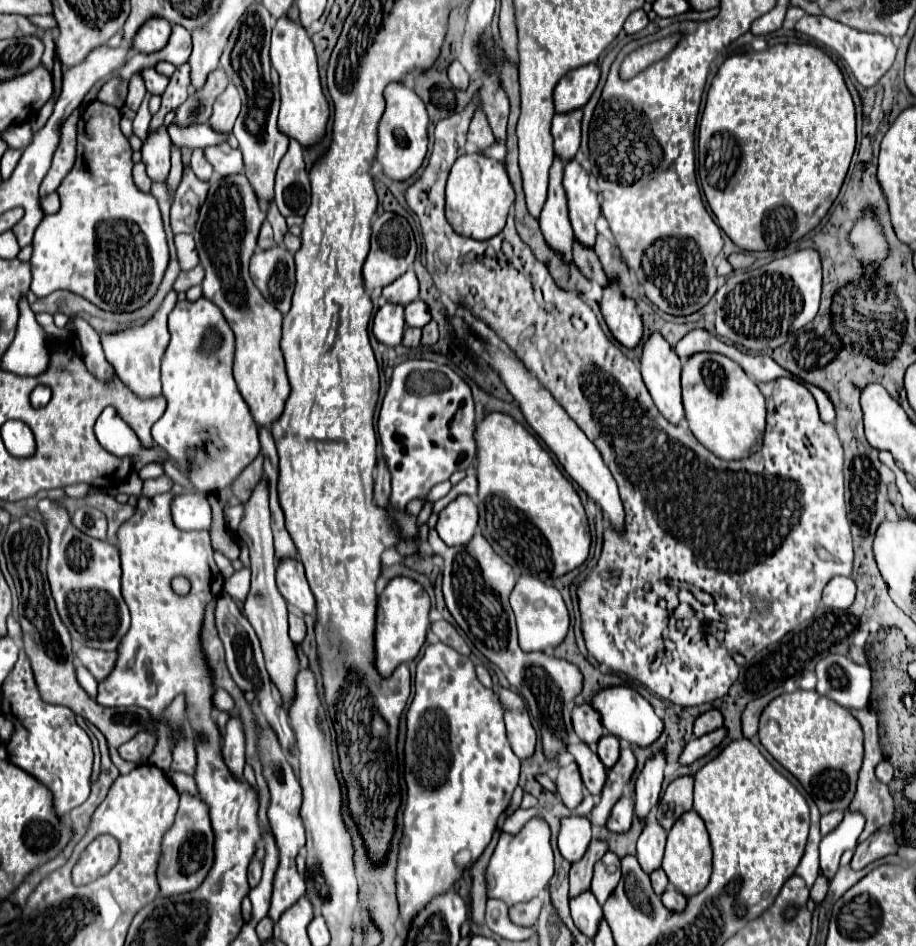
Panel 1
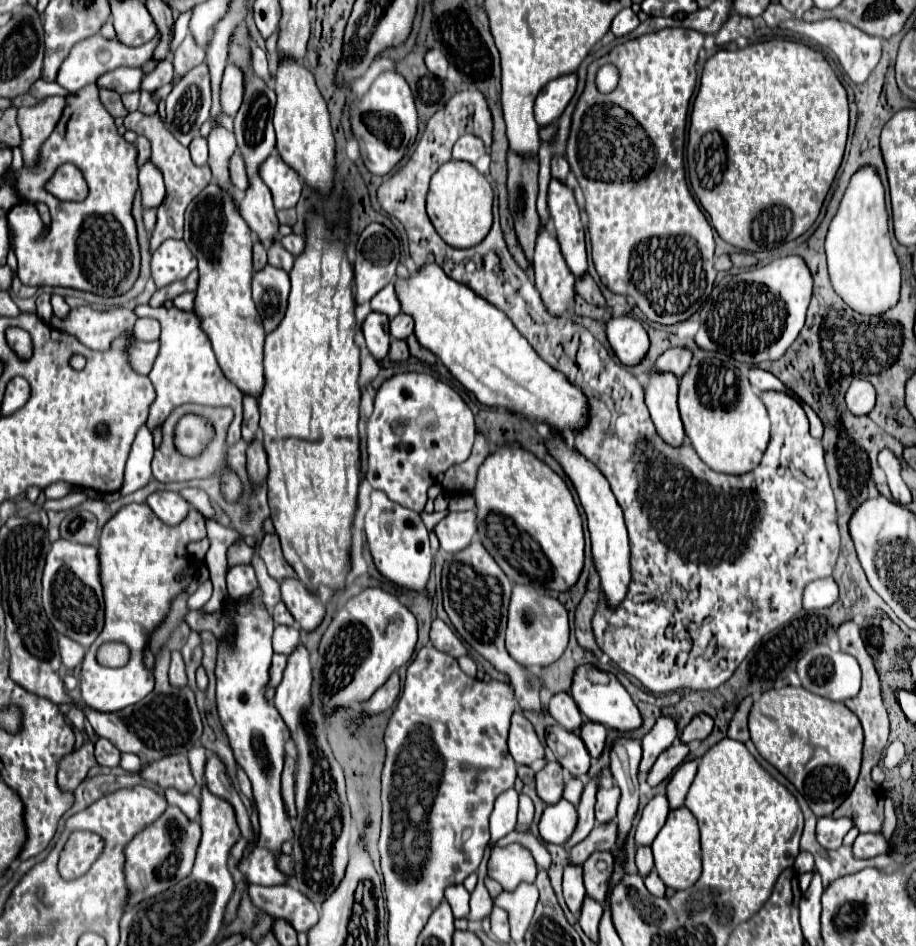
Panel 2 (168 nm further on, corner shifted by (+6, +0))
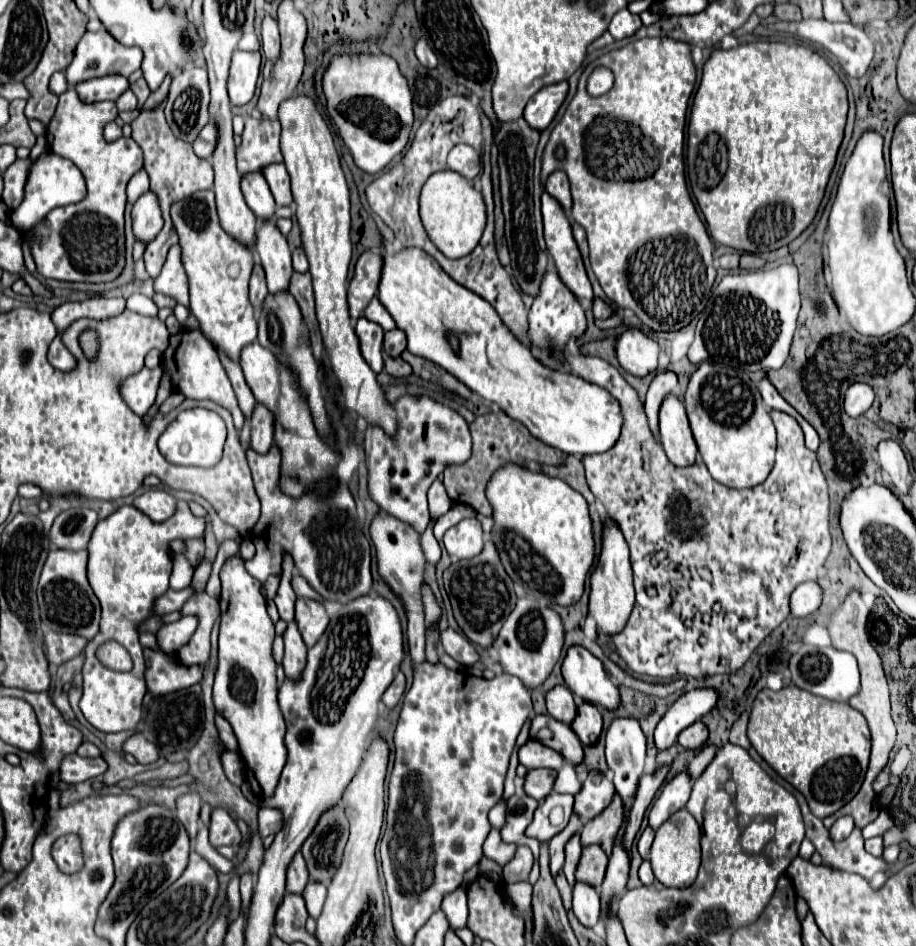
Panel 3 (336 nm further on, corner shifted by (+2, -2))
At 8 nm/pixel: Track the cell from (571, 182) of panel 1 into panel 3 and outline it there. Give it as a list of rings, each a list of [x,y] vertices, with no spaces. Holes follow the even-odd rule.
[[[549,192],[541,196],[541,212],[545,226],[545,242],[551,252],[561,280],[571,288],[577,298],[593,298],[593,288],[587,278],[581,252],[573,238],[573,228],[569,216]]]

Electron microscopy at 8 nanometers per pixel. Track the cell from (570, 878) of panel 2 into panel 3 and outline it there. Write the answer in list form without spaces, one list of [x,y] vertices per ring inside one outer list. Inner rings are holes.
[[[573,836],[573,840],[569,840],[569,844],[565,846],[565,866],[563,866],[563,872],[567,876],[567,882],[571,886],[575,886],[575,870],[577,870],[577,864],[579,864],[579,858],[581,858],[581,842],[579,842],[579,836]]]

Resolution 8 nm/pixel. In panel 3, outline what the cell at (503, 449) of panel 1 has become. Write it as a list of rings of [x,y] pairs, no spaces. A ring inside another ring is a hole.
[[[513,462],[501,466],[491,476],[485,492],[487,500],[493,506],[491,538],[493,544],[497,546],[503,568],[511,576],[511,580],[515,584],[521,584],[529,596],[541,600],[543,604],[559,604],[559,606],[575,604],[583,594],[585,578],[595,556],[591,518],[585,498],[577,490],[573,490],[567,482],[551,478],[543,472],[531,472]]]

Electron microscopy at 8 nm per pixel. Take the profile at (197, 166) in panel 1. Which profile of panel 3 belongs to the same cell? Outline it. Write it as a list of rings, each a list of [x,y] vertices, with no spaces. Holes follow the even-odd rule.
[[[209,122],[209,124],[201,130],[201,134],[197,136],[197,140],[193,142],[195,154],[197,154],[199,158],[211,158],[215,144],[217,144],[217,132],[213,132],[213,122]]]

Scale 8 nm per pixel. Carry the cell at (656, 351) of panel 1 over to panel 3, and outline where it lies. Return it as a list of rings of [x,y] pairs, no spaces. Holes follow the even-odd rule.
[[[675,394],[665,396],[659,410],[661,444],[667,458],[677,466],[689,466],[697,458],[697,446],[685,416],[683,400]]]

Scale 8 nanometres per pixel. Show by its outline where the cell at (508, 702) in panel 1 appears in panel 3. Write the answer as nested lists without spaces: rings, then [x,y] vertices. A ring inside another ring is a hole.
[[[529,738],[521,748],[519,748],[519,762],[533,770],[533,768],[561,768],[563,766],[563,758],[559,756],[559,752],[547,748],[545,744],[541,744],[539,740]]]

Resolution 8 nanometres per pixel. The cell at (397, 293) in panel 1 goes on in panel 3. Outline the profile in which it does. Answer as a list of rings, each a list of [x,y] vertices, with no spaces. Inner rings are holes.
[[[373,298],[369,302],[369,306],[363,312],[367,316],[367,320],[373,320],[377,324],[383,326],[383,330],[393,330],[395,328],[395,320],[391,318],[391,314],[387,312],[387,308],[379,302],[379,298]]]

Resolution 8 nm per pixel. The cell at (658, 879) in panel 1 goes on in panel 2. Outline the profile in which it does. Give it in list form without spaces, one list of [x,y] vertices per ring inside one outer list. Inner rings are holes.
[[[637,846],[637,868],[639,868],[639,874],[641,876],[647,876],[651,870],[653,870],[653,854],[651,854],[651,848],[649,846]]]

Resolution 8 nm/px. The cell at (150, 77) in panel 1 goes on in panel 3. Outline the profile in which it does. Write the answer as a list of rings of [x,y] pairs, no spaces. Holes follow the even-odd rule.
[[[109,74],[93,80],[85,80],[85,84],[77,84],[77,92],[87,102],[99,100],[117,100],[129,88],[129,80],[121,74]]]

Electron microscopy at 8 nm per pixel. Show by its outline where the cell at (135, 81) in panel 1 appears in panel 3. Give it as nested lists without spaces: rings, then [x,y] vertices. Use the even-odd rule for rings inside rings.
[[[127,90],[119,100],[117,100],[117,108],[121,110],[135,110],[137,108],[137,96],[133,94],[133,90]]]

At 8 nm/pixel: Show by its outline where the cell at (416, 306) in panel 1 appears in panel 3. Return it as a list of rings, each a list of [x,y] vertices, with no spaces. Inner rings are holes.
[[[393,328],[389,332],[385,332],[385,340],[383,340],[383,350],[389,356],[401,356],[401,352],[407,348],[407,334],[399,328]]]

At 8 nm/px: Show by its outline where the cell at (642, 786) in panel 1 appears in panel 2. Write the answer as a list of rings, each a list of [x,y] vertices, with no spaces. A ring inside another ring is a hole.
[[[661,716],[655,726],[651,728],[651,732],[643,738],[643,758],[641,758],[641,766],[639,766],[639,774],[641,778],[647,776],[649,768],[655,764],[657,756],[667,750],[673,740],[677,738],[677,722],[671,716]]]

